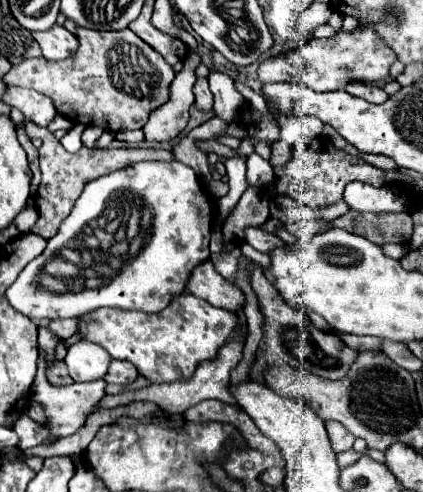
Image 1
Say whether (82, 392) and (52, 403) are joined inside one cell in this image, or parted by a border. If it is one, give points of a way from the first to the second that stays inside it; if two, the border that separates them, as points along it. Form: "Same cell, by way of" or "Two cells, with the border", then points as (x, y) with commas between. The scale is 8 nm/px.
Same cell, by way of (78, 399)

